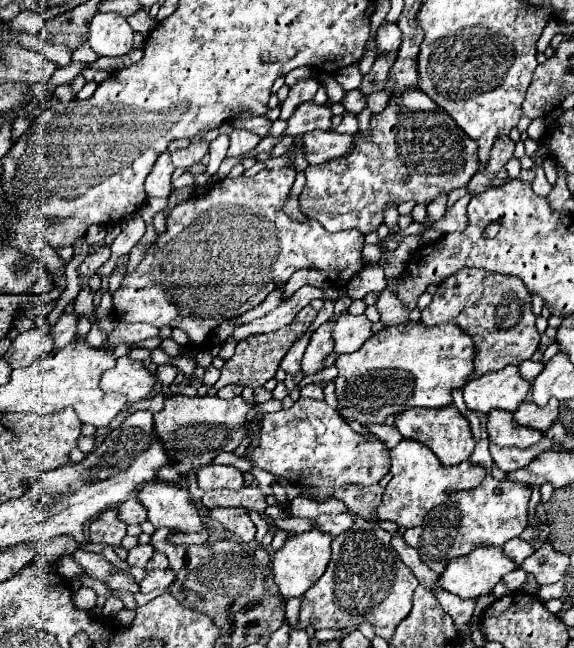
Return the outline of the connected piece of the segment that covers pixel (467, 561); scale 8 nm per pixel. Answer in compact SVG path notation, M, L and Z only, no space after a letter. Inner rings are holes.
M476 548L468 556L452 560L438 584L460 598L478 598L490 594L504 574L516 568L514 560L502 548Z

